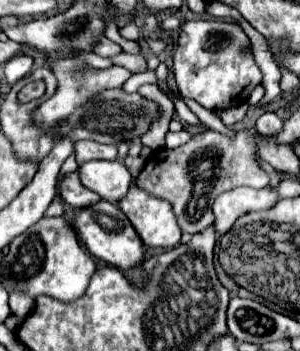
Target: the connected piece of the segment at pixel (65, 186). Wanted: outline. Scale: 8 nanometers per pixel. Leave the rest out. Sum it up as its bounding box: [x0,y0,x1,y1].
[59,172,99,208]

